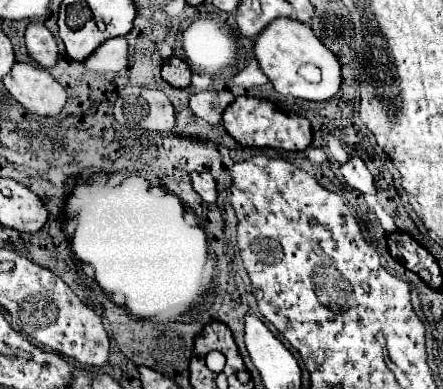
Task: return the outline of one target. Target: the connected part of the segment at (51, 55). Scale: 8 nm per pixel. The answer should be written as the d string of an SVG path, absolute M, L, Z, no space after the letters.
M31 22L25 30L25 46L29 56L43 68L51 68L57 64L59 50L53 34L41 24L41 22Z

